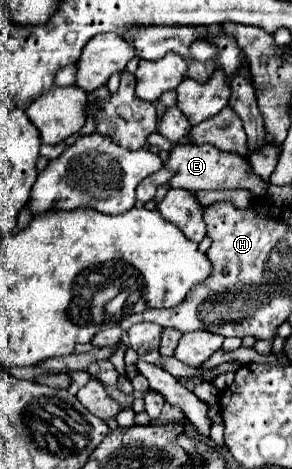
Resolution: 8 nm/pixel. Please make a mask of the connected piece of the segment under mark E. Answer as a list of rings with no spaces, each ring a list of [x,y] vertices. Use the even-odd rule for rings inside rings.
[[[178,144],[172,148],[166,168],[174,172],[170,186],[184,188],[184,190],[250,190],[254,196],[264,196],[268,184],[264,184],[250,168],[248,158],[222,152],[210,144],[192,146],[192,144]]]

